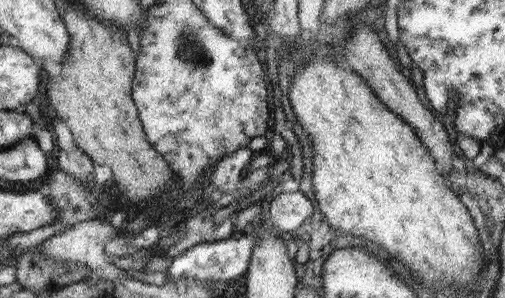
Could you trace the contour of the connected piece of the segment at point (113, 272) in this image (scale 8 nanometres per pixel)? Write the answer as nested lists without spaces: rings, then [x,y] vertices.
[[[103,220],[82,221],[70,227],[66,232],[60,233],[42,244],[38,244],[36,248],[39,253],[43,253],[43,255],[46,255],[53,261],[84,263],[94,271],[94,274],[92,274],[94,279],[108,279],[114,282],[124,278],[127,271],[118,269],[116,265],[111,264],[109,261],[110,257],[105,254],[104,248],[110,238],[116,238],[122,235],[122,233],[124,233],[123,228],[108,225]]]

